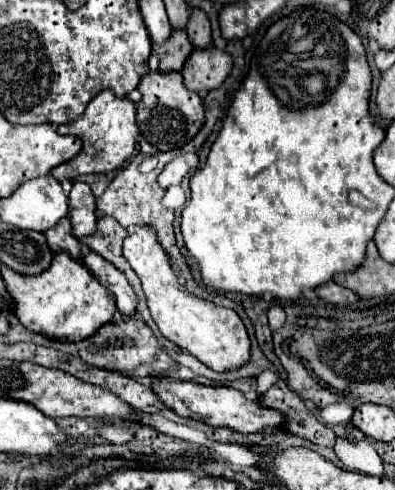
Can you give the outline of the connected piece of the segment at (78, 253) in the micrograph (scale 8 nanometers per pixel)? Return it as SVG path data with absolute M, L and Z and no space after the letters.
M65 218L65 222L59 222L53 230L45 232L49 246L53 246L53 252L69 252L75 260L83 260L83 246L81 242L71 234L71 222Z

